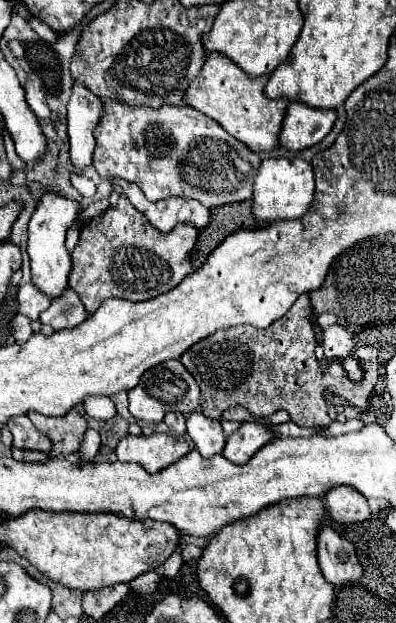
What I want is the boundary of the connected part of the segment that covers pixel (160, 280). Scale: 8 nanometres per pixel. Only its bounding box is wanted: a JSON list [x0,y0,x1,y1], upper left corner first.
[69,192,197,314]

